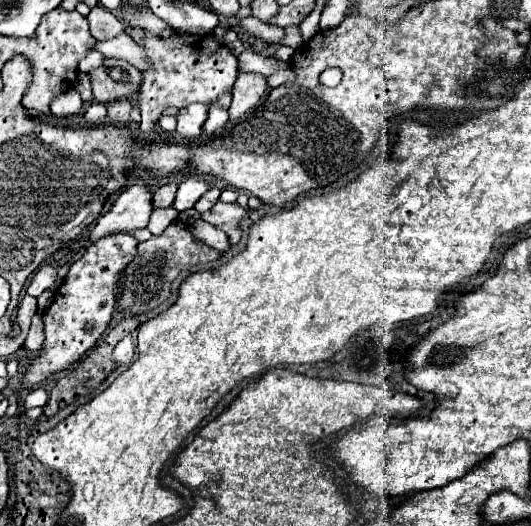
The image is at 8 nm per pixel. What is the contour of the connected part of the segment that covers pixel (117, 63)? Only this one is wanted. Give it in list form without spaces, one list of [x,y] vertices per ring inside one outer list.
[[[104,58],[102,64],[90,70],[90,82],[96,102],[112,102],[134,96],[140,88],[142,72],[120,58]]]

